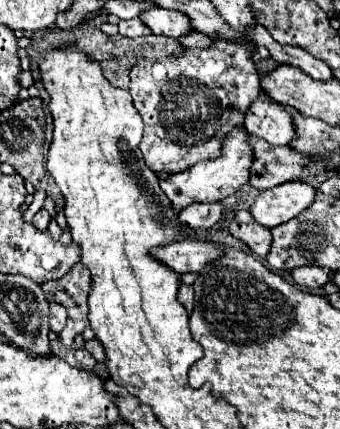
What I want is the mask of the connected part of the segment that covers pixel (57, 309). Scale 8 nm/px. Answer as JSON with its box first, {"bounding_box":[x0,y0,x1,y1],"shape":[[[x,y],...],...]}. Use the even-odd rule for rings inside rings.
{"bounding_box":[50,303,66,333],"shape":[[[50,303],[50,329],[60,333],[66,325],[66,309],[60,303]]]}

